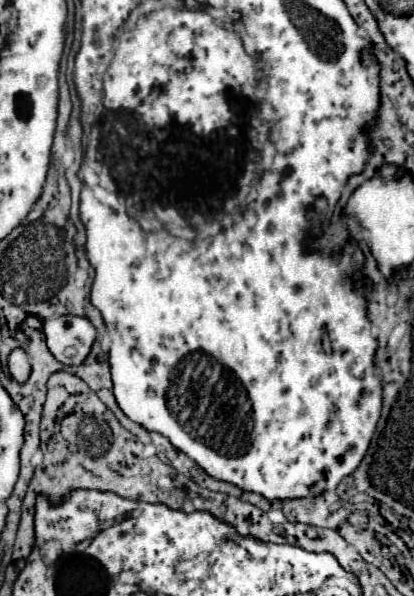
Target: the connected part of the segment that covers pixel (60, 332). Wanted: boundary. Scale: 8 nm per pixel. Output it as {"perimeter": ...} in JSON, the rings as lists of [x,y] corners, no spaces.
{"perimeter":[[[63,315],[47,319],[43,325],[47,335],[47,347],[63,365],[81,365],[93,343],[95,343],[95,327],[87,317]]]}

